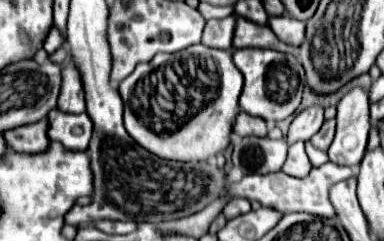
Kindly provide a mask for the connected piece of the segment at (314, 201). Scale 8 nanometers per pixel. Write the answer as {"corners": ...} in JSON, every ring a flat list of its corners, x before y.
{"corners":[[326,163,322,167,316,167,310,171,308,177,302,177,302,179,296,179,296,177,290,177,282,171,278,173,268,173,268,175,260,175,260,173,254,173,254,175,246,175,240,183,234,183,230,185,230,193,232,195,240,195,240,197,246,197,246,199,256,199,260,201,264,207,272,207,272,209,278,209,282,213,292,213,292,211,306,211,306,213,312,213,312,215,320,215,320,217,334,217,334,211,326,211,328,207,328,189,332,183,336,181,344,181,344,179,350,179,354,175,354,171,350,167,342,167,342,165,336,165,336,163]]}

